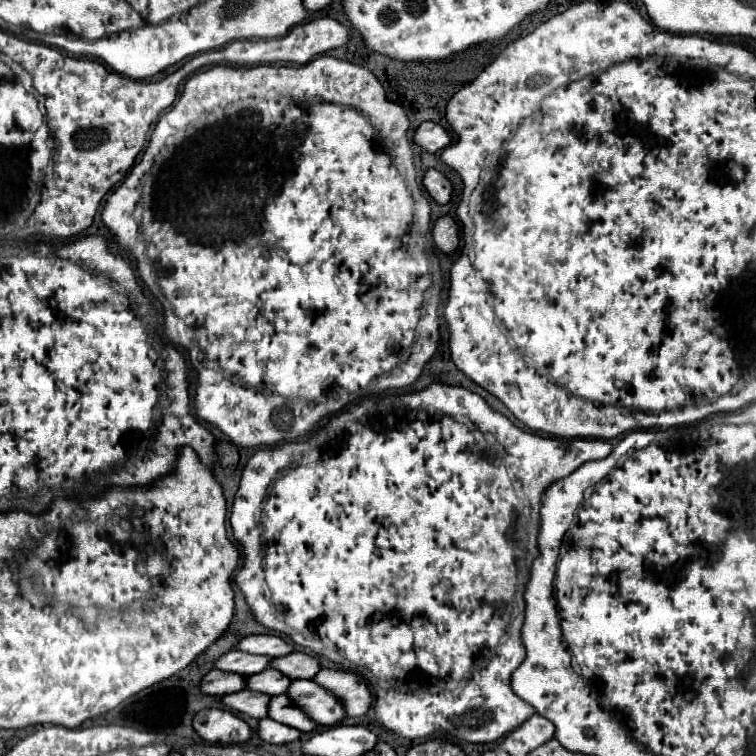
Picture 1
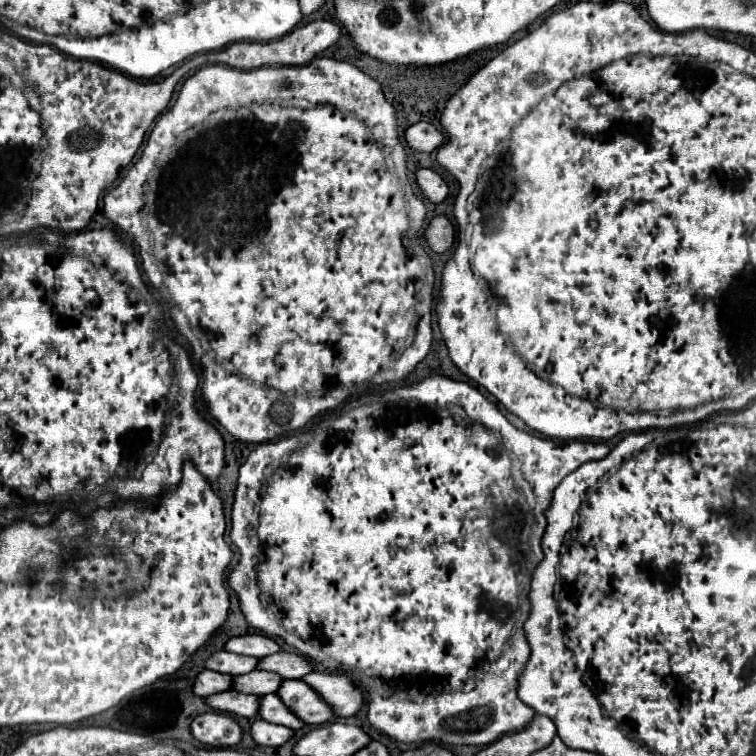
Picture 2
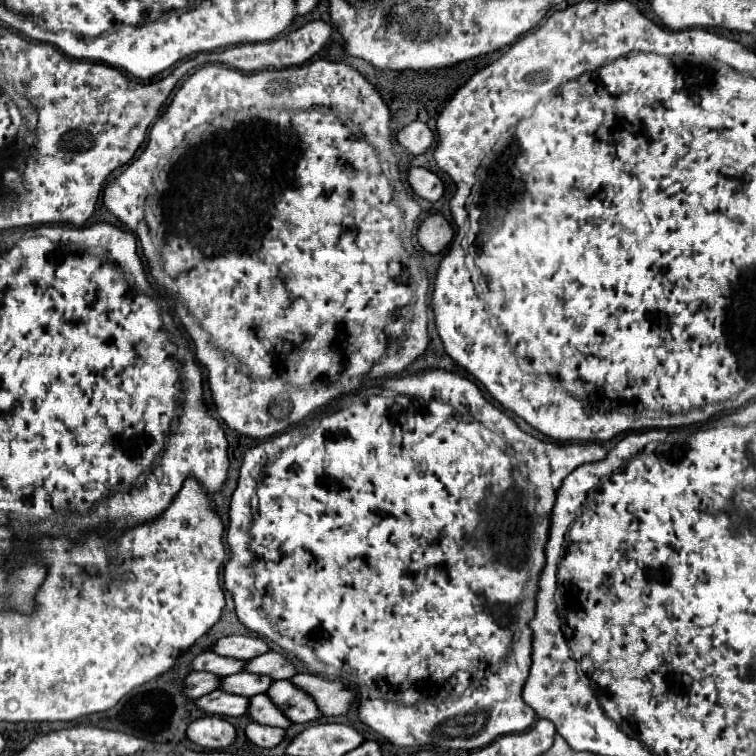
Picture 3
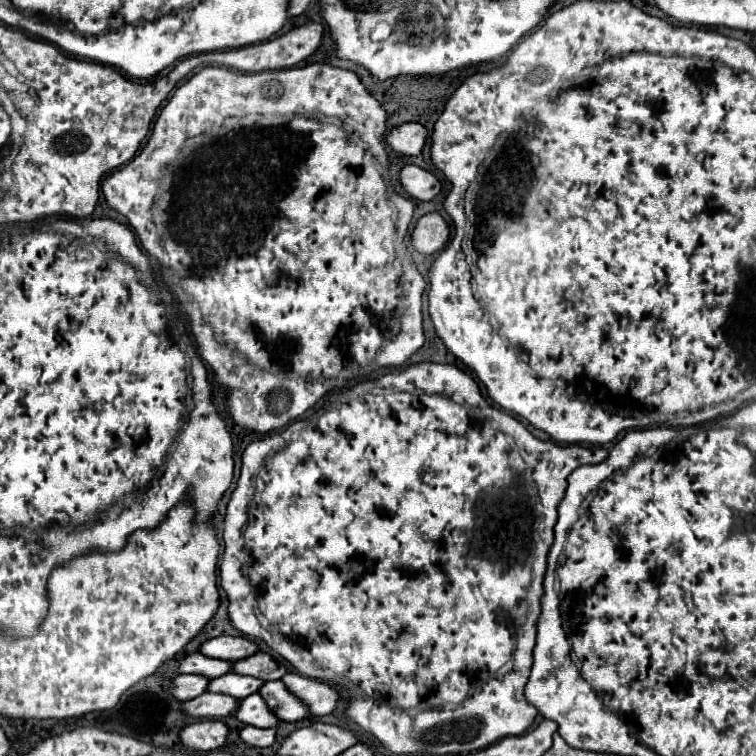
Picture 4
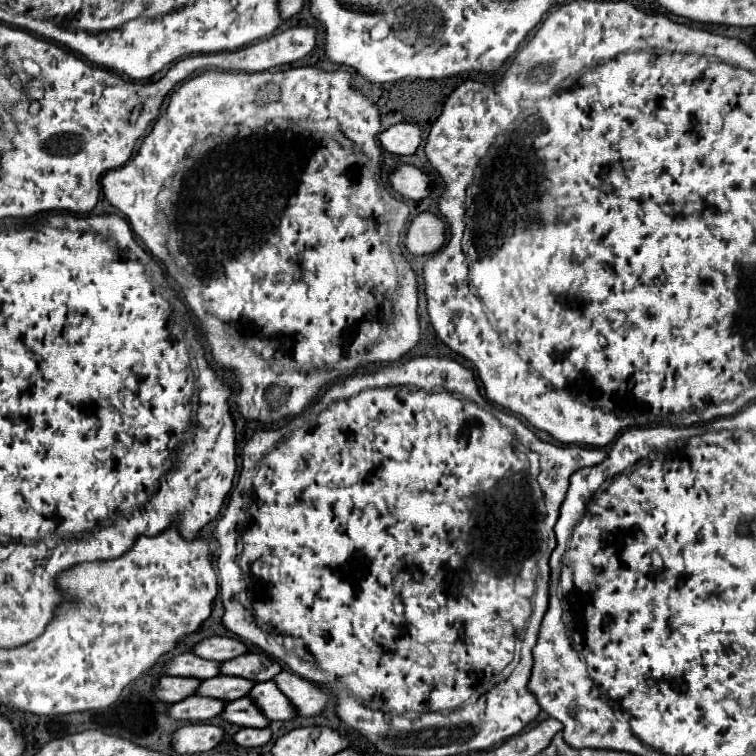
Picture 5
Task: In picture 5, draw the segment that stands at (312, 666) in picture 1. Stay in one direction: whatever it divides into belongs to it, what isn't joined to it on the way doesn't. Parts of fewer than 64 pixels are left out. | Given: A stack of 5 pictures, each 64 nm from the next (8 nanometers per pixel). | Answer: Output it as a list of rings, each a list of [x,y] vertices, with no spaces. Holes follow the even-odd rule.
[[[262,652],[242,654],[238,658],[232,658],[220,664],[220,674],[238,676],[238,678],[246,678],[252,682],[272,680],[274,674],[278,674],[278,670],[282,670],[282,666]]]

